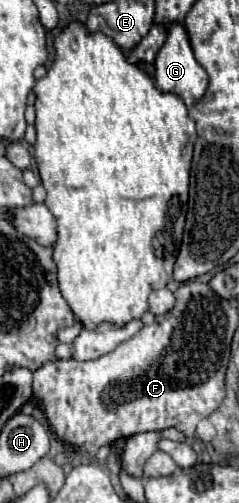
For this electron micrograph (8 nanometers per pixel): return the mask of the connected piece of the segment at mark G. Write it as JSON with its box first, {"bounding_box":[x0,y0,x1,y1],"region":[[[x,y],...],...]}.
{"bounding_box":[155,24,207,108],"region":[[[173,24],[167,32],[167,40],[163,44],[163,48],[157,54],[155,60],[155,84],[161,92],[173,92],[177,96],[181,96],[185,100],[185,106],[191,108],[195,102],[199,102],[207,90],[207,72],[197,64],[187,32],[183,28],[183,24]]]}

